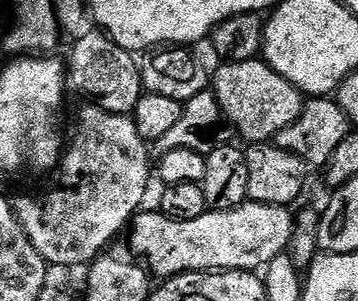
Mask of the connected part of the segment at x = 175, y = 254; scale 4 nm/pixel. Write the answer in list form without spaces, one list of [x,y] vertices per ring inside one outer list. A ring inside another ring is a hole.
[[[251,200],[228,211],[207,211],[204,215],[200,215],[200,219],[191,221],[168,219],[161,211],[146,212],[139,212],[129,226],[131,249],[129,252],[140,259],[141,264],[158,279],[177,277],[179,273],[265,270],[266,266],[272,263],[272,259],[283,256],[289,250],[295,218],[295,214],[287,206],[265,205]]]

